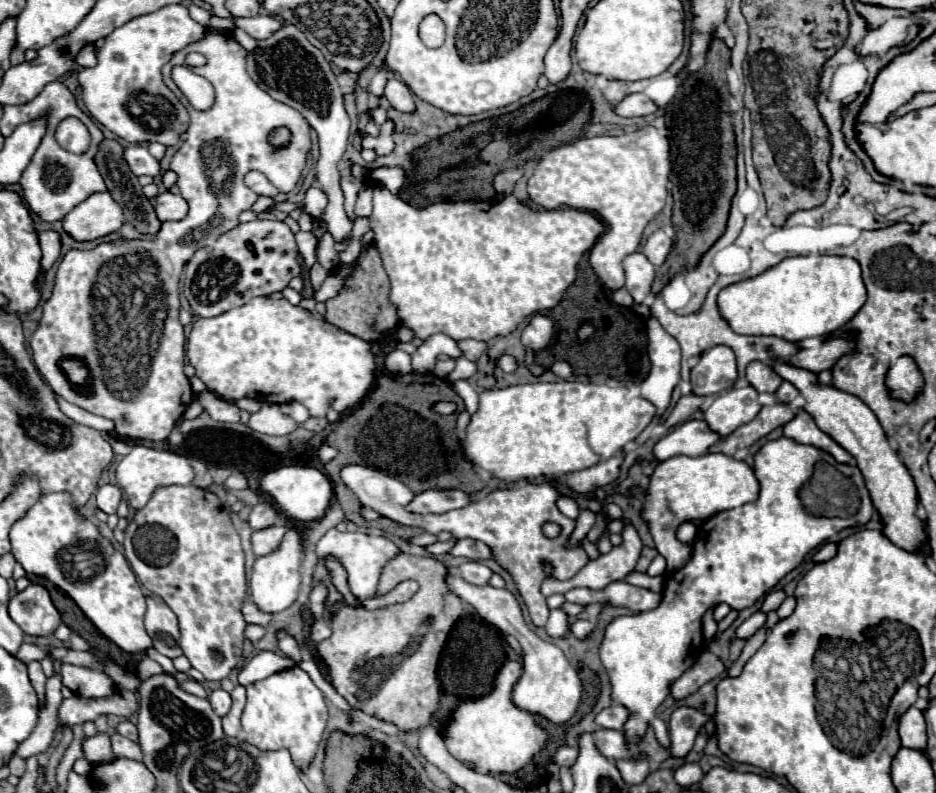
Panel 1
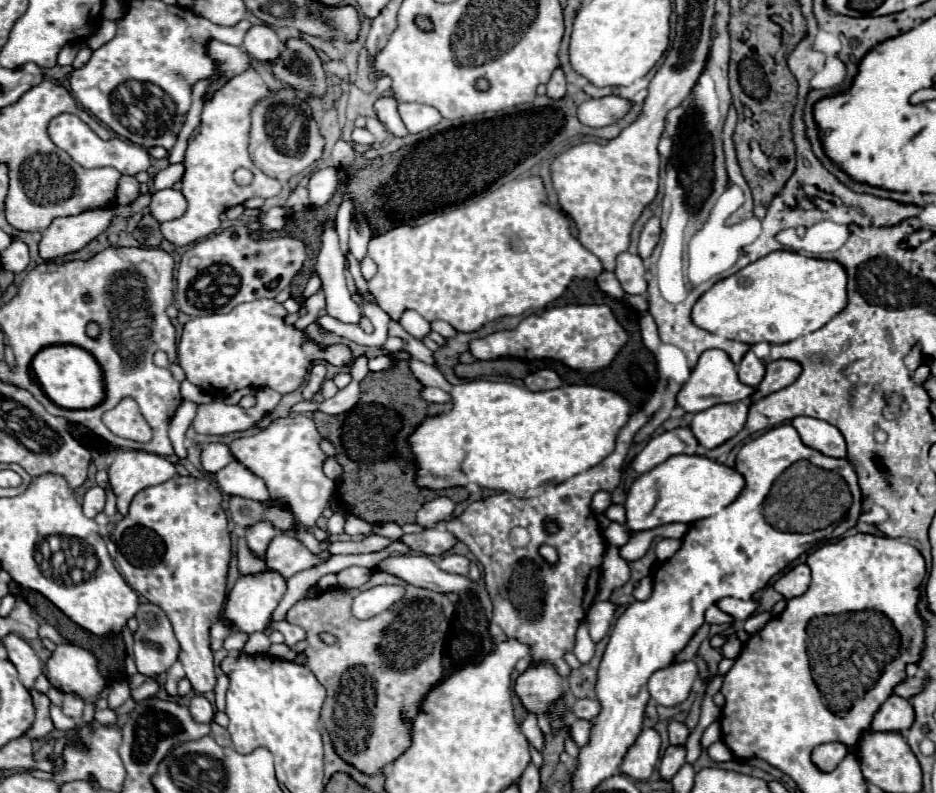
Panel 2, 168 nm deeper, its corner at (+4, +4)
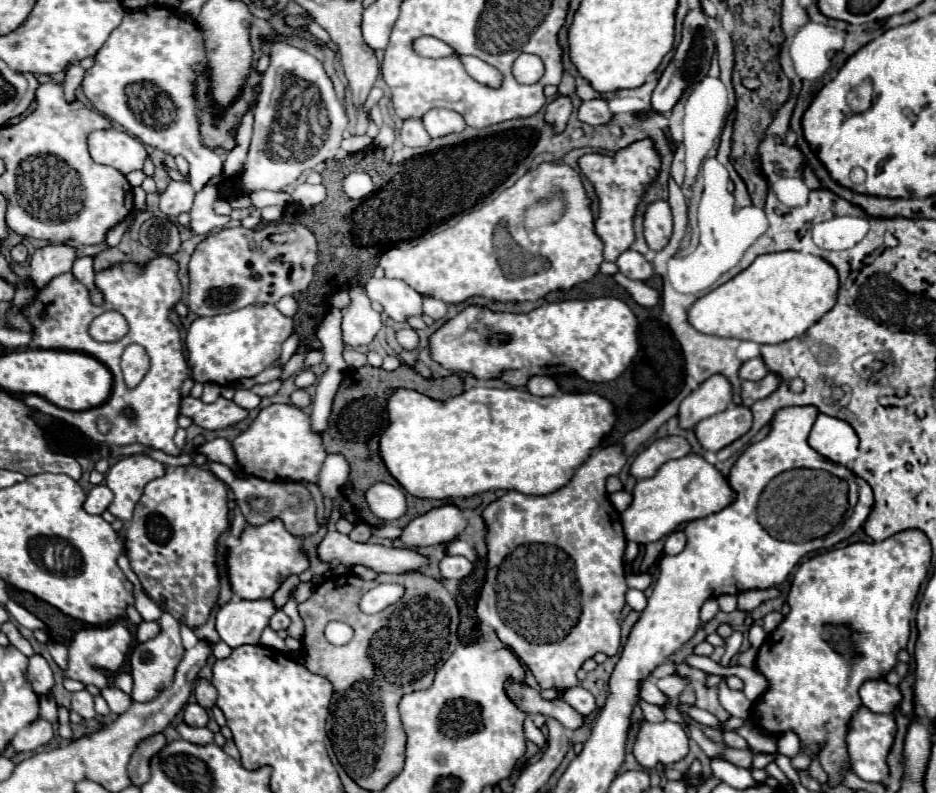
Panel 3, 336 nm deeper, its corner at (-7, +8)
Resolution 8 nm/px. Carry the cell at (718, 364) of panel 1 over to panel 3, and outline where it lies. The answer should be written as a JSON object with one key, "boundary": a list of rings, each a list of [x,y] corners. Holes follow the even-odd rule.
{"boundary":[[[713,374],[695,392],[691,392],[679,406],[681,428],[693,428],[703,418],[725,410],[733,402],[733,386],[727,376]]]}

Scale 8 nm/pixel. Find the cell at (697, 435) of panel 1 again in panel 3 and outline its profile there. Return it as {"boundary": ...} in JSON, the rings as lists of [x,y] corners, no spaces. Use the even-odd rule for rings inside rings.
{"boundary":[[[665,436],[657,438],[651,446],[647,446],[631,464],[631,474],[641,480],[641,478],[651,478],[661,464],[673,458],[683,458],[691,452],[691,444],[683,436]]]}

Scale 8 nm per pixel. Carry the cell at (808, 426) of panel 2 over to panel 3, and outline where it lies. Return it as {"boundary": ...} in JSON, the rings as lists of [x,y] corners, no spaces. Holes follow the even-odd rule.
{"boundary":[[[817,414],[809,434],[809,446],[815,448],[827,460],[851,468],[857,458],[859,440],[845,420]]]}

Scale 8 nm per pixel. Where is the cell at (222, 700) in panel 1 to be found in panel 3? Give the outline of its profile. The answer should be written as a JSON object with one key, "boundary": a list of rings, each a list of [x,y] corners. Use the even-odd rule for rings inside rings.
{"boundary":[[[195,702],[195,704],[187,704],[183,720],[185,720],[187,724],[191,724],[191,726],[207,726],[207,722],[209,722],[209,712],[207,712],[205,708],[201,708],[201,704],[197,704],[197,702]]]}

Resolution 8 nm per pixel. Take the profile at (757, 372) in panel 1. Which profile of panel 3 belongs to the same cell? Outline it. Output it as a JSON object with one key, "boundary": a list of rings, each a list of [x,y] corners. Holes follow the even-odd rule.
{"boundary":[[[757,356],[757,358],[751,358],[751,360],[747,360],[743,366],[741,366],[741,370],[739,370],[739,376],[743,378],[743,380],[763,380],[765,376],[767,376],[767,368],[765,368],[765,362]]]}

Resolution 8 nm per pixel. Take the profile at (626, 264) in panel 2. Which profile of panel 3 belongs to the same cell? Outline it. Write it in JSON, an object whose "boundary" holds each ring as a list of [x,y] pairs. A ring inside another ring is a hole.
{"boundary":[[[627,250],[617,260],[619,272],[631,280],[649,280],[653,274],[653,266],[643,258],[643,254],[635,250]]]}

